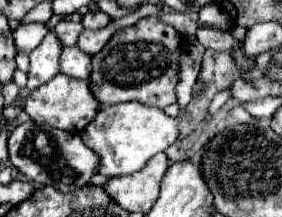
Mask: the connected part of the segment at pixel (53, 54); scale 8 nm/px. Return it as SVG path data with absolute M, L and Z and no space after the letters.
M48 31L42 43L30 53L28 89L44 85L60 73L60 55L62 55L62 43L54 31Z

